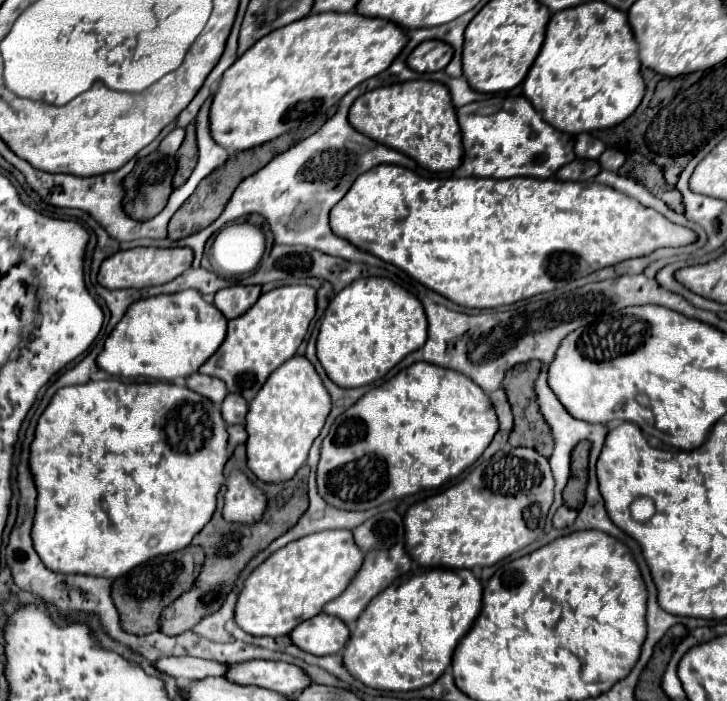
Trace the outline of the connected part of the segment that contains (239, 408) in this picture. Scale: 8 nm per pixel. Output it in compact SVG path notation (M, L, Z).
M228 394L222 402L222 414L228 424L242 424L248 414L248 402L240 394Z

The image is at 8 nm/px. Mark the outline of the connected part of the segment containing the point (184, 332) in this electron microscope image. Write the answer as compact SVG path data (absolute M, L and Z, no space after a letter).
M198 290L138 300L106 338L104 350L98 356L98 366L110 376L124 378L146 376L170 382L178 376L190 376L198 372L222 344L226 338L226 322L224 314L214 304L208 304Z

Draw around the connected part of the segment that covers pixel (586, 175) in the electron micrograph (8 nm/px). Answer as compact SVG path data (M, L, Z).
M576 158L570 164L562 166L556 172L556 178L560 178L560 180L590 180L600 170L602 168L600 168L600 164L596 160L580 160L580 158Z

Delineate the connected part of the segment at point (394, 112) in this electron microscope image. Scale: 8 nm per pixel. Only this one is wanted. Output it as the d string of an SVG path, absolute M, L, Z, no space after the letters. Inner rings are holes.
M410 80L370 90L354 100L348 120L368 138L406 152L428 170L448 172L458 168L462 162L464 148L460 126L456 122L456 108L452 106L448 88L440 82Z

